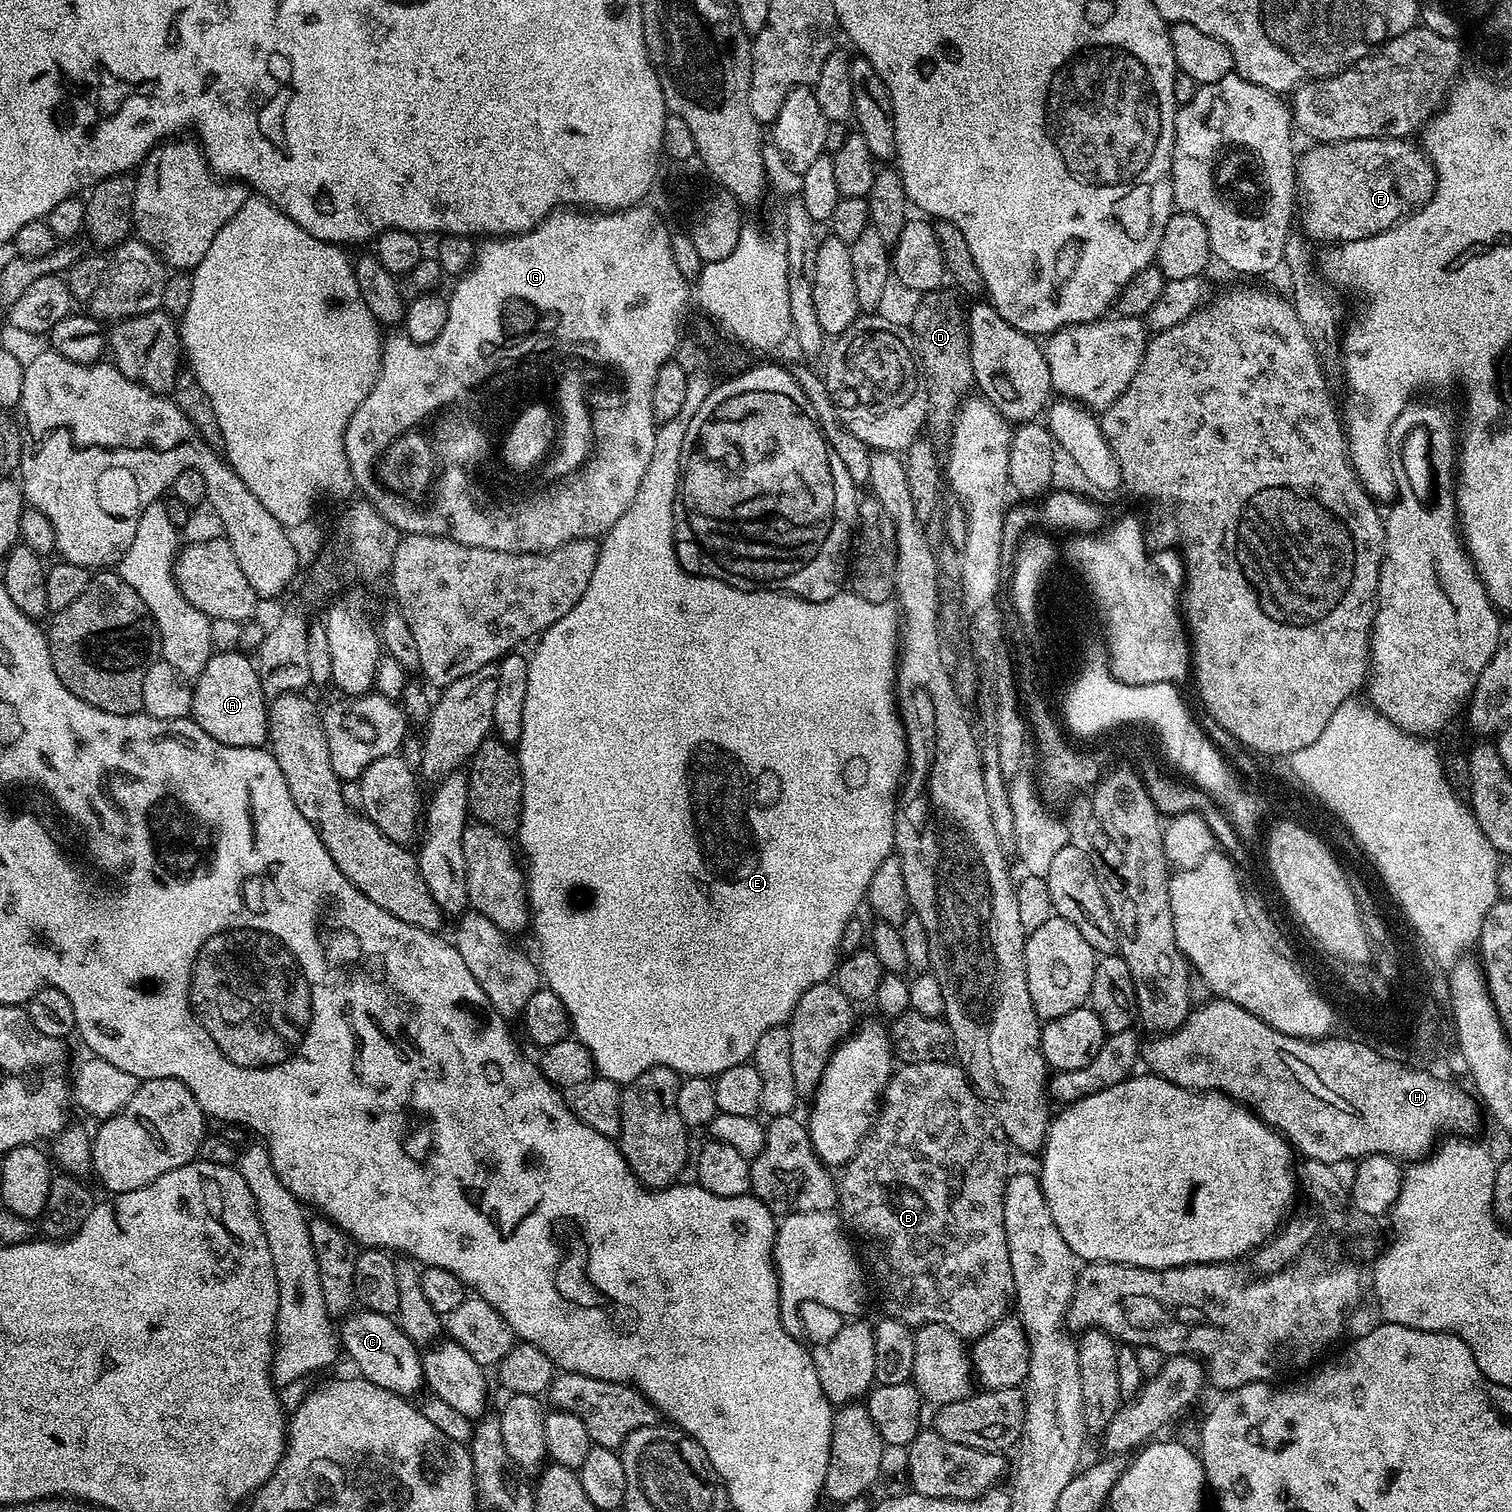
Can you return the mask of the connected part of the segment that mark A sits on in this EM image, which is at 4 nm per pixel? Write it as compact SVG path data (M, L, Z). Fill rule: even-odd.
M217 651L209 658L202 674L194 680L190 716L210 738L226 746L258 748L268 740L269 701L257 665L240 652Z

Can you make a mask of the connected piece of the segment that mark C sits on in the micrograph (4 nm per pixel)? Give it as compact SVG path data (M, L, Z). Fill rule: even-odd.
M356 1310L343 1317L341 1324L344 1325L341 1328L339 1325L338 1328L339 1343L343 1351L345 1348L349 1358L356 1363L356 1368L360 1371L357 1373L363 1379L405 1398L412 1398L419 1388L425 1387L421 1353L393 1317L367 1310Z

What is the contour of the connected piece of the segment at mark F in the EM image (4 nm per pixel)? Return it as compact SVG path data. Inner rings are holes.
M1407 139L1402 140L1343 140L1335 144L1326 144L1323 142L1313 143L1312 148L1308 148L1304 153L1299 153L1295 161L1296 170L1296 190L1298 193L1298 220L1304 223L1303 235L1311 241L1315 240L1332 240L1328 242L1363 242L1366 238L1382 234L1386 230L1396 227L1401 220L1408 219L1409 216L1417 213L1420 209L1425 208L1432 201L1432 195L1436 193L1436 171L1434 166L1429 162L1427 154L1419 147L1416 148ZM1336 152L1340 152L1340 177L1336 180Z

